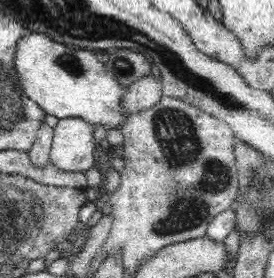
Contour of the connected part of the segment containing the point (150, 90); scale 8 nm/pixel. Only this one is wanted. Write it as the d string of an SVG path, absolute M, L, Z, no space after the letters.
M153 75L144 76L132 83L122 99L122 107L126 110L127 118L137 115L143 110L149 110L163 98L162 81Z

